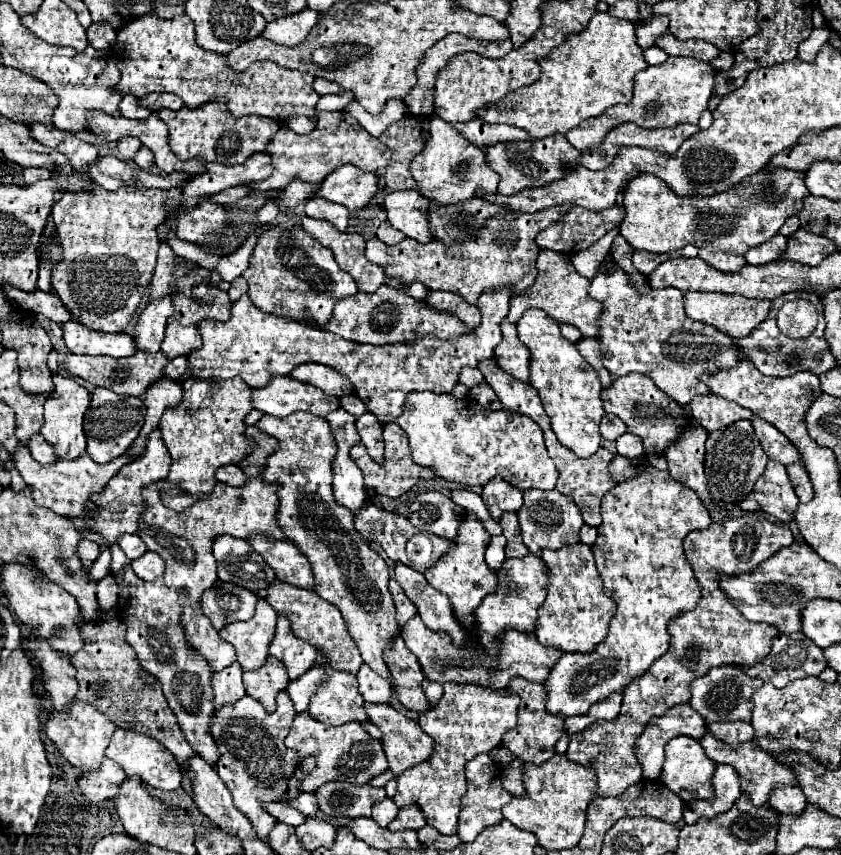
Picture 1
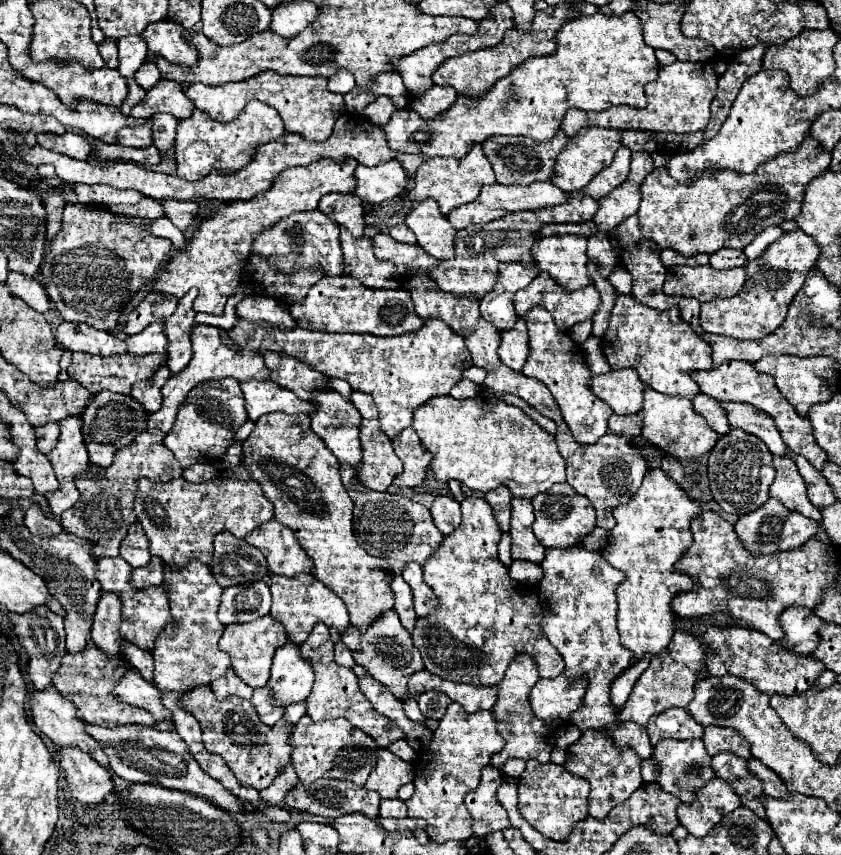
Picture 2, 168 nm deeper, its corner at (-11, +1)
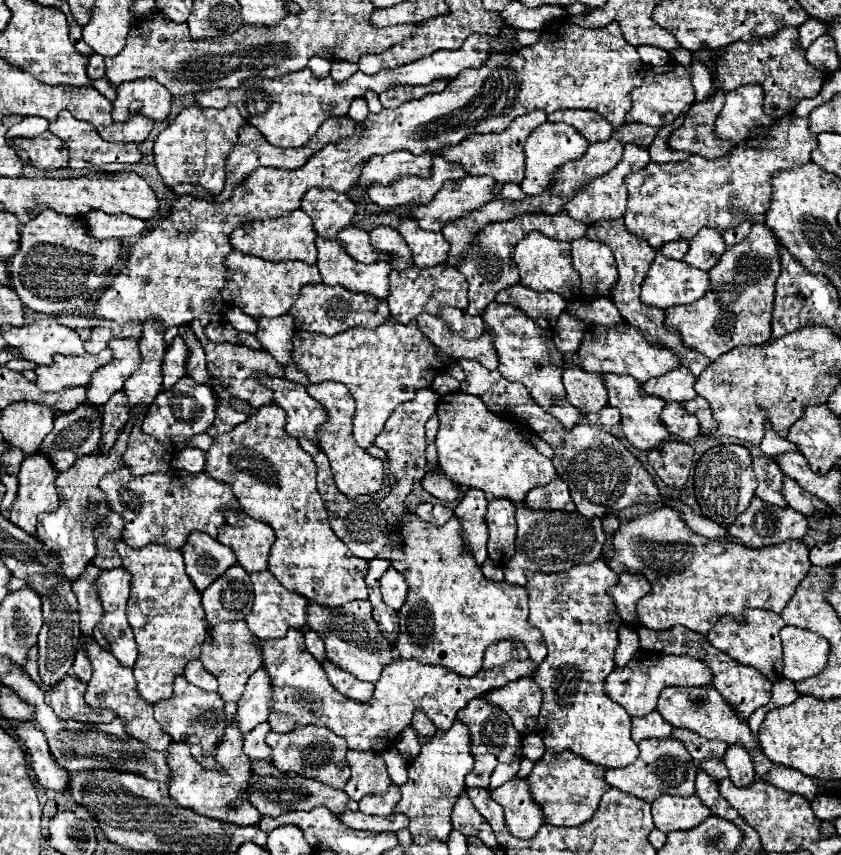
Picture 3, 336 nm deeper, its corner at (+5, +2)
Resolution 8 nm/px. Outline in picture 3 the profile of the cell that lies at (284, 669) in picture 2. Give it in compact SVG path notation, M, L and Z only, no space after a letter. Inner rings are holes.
M258 669L246 683L246 689L238 701L236 721L242 735L250 733L256 725L268 719L268 699L272 697L272 687L264 669Z

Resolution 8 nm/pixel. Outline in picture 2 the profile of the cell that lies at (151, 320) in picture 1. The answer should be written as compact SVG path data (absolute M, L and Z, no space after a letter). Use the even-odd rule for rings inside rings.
M156 320L148 324L140 334L134 334L126 340L130 354L166 354L168 338L164 334L164 320Z

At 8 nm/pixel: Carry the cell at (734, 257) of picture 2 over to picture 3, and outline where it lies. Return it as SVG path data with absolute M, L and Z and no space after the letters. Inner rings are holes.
M704 227L692 241L690 241L690 249L684 255L684 261L696 269L702 271L710 271L720 255L724 253L724 239L720 235L720 231L712 229L712 227Z

